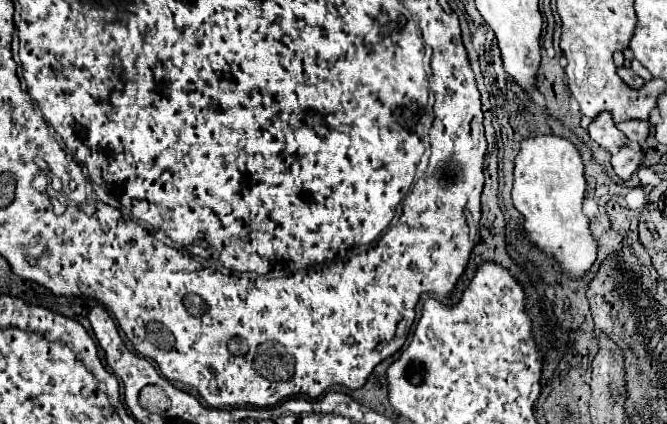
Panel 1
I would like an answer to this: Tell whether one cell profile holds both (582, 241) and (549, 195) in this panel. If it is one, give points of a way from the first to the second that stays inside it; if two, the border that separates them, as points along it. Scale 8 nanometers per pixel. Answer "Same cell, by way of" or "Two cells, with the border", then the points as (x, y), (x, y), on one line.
Same cell, by way of (552, 225)

